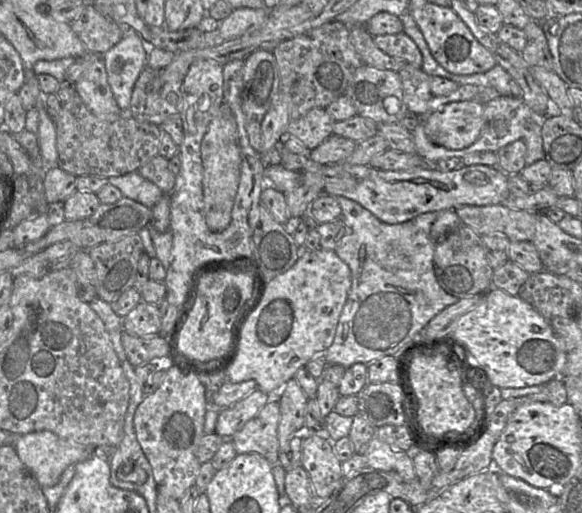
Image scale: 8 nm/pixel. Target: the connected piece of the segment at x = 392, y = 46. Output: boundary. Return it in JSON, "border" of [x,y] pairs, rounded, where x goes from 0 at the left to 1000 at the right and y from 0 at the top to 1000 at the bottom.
{"border":[[[694,62],[643,70],[644,86],[662,103],[691,113],[716,133],[725,133],[727,113],[715,84]]]}

